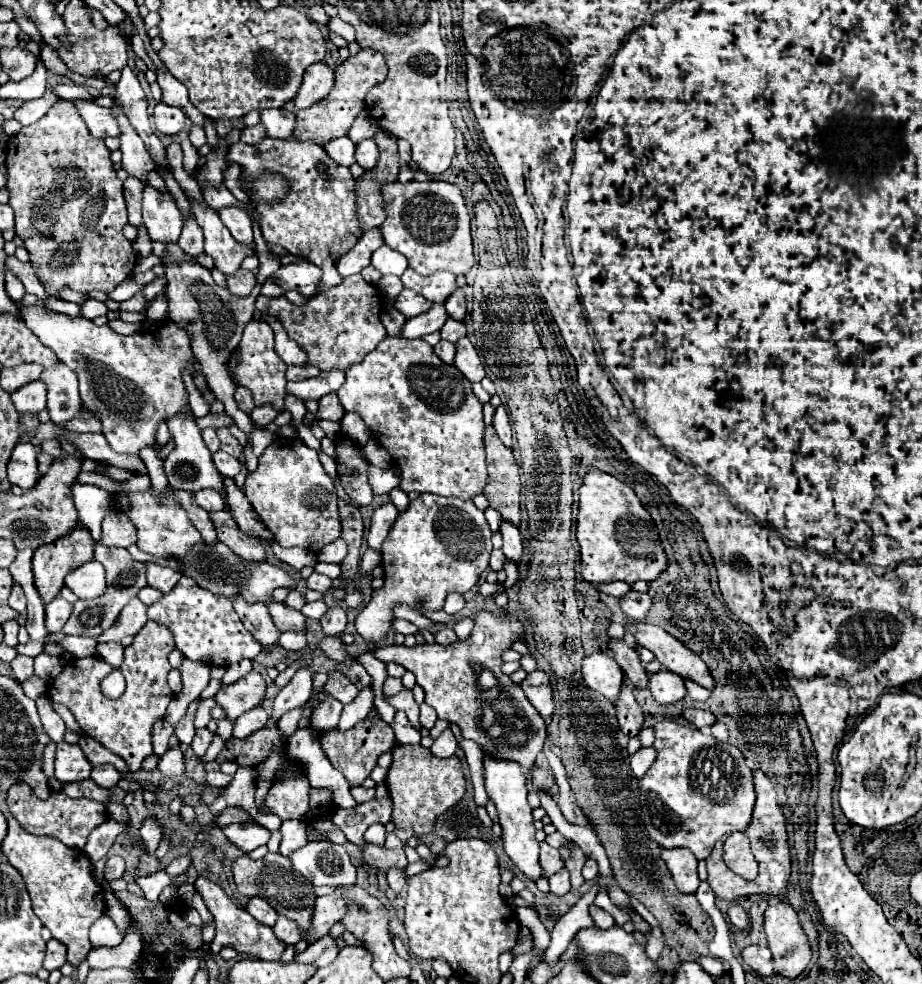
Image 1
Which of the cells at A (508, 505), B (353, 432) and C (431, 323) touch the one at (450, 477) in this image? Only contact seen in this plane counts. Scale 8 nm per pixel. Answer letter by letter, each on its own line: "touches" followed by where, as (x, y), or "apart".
A: touches (485, 459)
B: touches (363, 421)
C: touches (410, 338)

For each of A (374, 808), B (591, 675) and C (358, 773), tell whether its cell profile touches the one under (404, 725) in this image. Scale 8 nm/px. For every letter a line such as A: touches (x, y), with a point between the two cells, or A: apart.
A: apart
B: apart
C: touches (393, 733)

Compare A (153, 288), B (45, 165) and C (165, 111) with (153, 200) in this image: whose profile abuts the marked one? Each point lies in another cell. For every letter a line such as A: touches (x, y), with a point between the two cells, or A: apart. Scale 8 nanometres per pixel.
A: apart
B: apart
C: apart

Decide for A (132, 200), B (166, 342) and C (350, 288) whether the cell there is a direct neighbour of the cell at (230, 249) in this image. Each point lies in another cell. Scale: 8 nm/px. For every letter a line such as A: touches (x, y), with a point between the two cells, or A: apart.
A: apart
B: apart
C: apart

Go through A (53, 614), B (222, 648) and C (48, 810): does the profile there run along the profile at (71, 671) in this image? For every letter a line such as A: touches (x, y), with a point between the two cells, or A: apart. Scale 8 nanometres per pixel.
A: apart
B: touches (166, 628)
C: apart

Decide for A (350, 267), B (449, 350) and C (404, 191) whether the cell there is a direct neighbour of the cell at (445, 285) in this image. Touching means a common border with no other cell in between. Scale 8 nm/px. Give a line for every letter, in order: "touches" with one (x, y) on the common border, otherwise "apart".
A: apart
B: apart
C: touches (432, 273)

